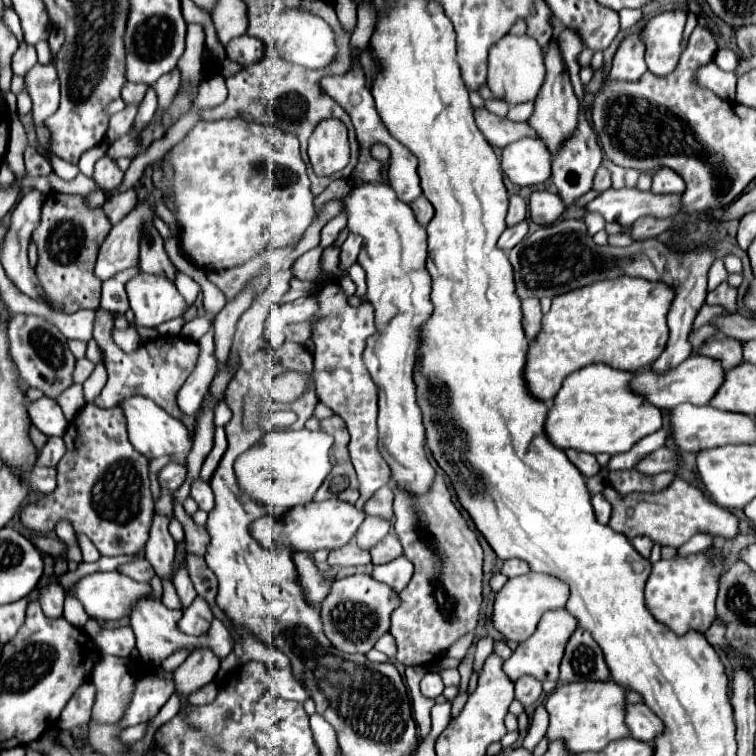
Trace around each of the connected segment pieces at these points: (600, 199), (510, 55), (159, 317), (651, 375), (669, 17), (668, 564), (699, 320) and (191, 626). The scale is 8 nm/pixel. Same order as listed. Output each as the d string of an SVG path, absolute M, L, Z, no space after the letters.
M609 188L587 204L587 210L599 212L605 222L633 224L643 216L671 218L683 212L679 204L681 196L659 196L653 192L641 192L637 188L615 190Z
M505 34L497 44L489 48L489 76L487 76L487 86L491 92L505 100L507 104L521 104L537 98L537 92L543 84L545 78L545 64L543 64L543 50L539 44L523 34L523 36L513 36Z
M139 272L125 284L125 290L135 314L135 326L157 328L159 324L181 316L185 310L183 296L177 292L175 284L165 278Z
M689 356L677 368L663 372L663 374L657 374L651 368L635 372L629 382L629 388L631 388L631 392L649 400L649 404L653 404L659 410L671 410L683 402L689 402L695 406L705 406L711 402L711 398L723 384L723 374L725 374L725 370L721 368L721 364L717 360L707 358L707 356Z
M685 10L663 12L647 22L647 68L655 74L670 74L681 56L681 36L687 20Z
M709 548L689 556L675 556L671 560L659 560L651 564L649 580L645 582L645 604L653 618L665 624L675 634L707 632L707 626L715 620L715 598L719 590L719 578L725 570L725 556L721 550Z
M705 304L705 306L699 310L697 318L695 318L693 332L695 332L695 330L699 330L699 328L701 328L701 324L709 322L709 320L711 320L715 314L729 314L729 312L725 312L725 310L723 310L723 308L719 308L719 306L709 306L709 304Z
M197 596L193 600L193 604L185 610L183 618L179 620L179 630L189 636L201 636L209 630L213 618L215 618L215 614L213 614L213 608L209 606L209 602L205 598Z

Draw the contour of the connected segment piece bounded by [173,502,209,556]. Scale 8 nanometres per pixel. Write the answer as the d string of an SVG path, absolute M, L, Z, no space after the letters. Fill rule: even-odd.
M175 502L175 504L173 504L173 516L175 516L175 518L181 522L181 526L183 526L187 550L191 550L193 554L203 556L205 550L207 550L207 544L209 544L209 534L207 534L207 530L205 530L205 526L197 526L197 524L193 522L193 518L183 510L183 504L181 504L181 502Z

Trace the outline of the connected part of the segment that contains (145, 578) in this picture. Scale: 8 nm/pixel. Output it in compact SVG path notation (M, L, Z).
M133 560L131 564L123 564L117 568L121 574L131 576L137 582L149 582L155 576L155 570L147 560Z

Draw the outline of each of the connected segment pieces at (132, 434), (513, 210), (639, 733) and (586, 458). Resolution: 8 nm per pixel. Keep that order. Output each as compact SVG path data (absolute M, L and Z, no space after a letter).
M129 396L127 400L123 400L123 404L119 404L119 408L123 410L123 416L125 416L129 440L143 456L147 456L151 460L151 458L163 456L163 454L171 454L171 456L175 456L175 462L179 462L179 464L187 462L193 442L181 420L169 416L167 412L163 412L163 408L159 408L153 400L147 400L145 396Z
M513 194L513 196L509 198L509 212L507 212L507 226L513 226L513 224L517 224L517 222L525 220L525 208L527 208L525 200L523 200L523 198L519 196L519 194Z
M627 704L625 724L631 736L641 742L653 742L653 738L663 732L661 720L645 704Z
M565 450L565 454L579 468L579 472L587 478L595 476L601 470L601 466L599 466L599 462L595 460L593 454L585 454L585 452L577 452L577 450Z

